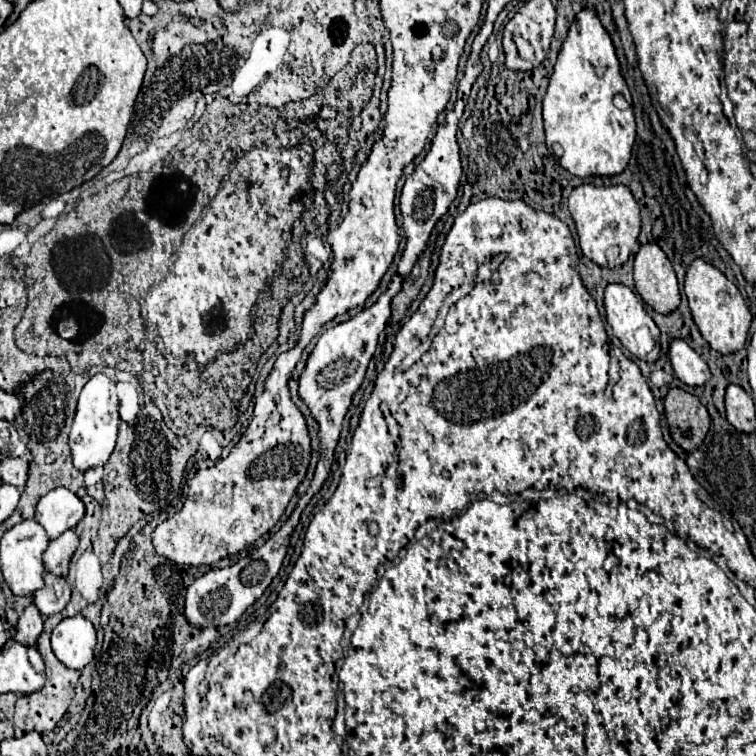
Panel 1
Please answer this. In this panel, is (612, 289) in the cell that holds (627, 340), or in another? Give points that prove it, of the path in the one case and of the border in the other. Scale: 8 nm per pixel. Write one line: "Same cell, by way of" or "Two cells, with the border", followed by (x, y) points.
Same cell, by way of (619, 302)

